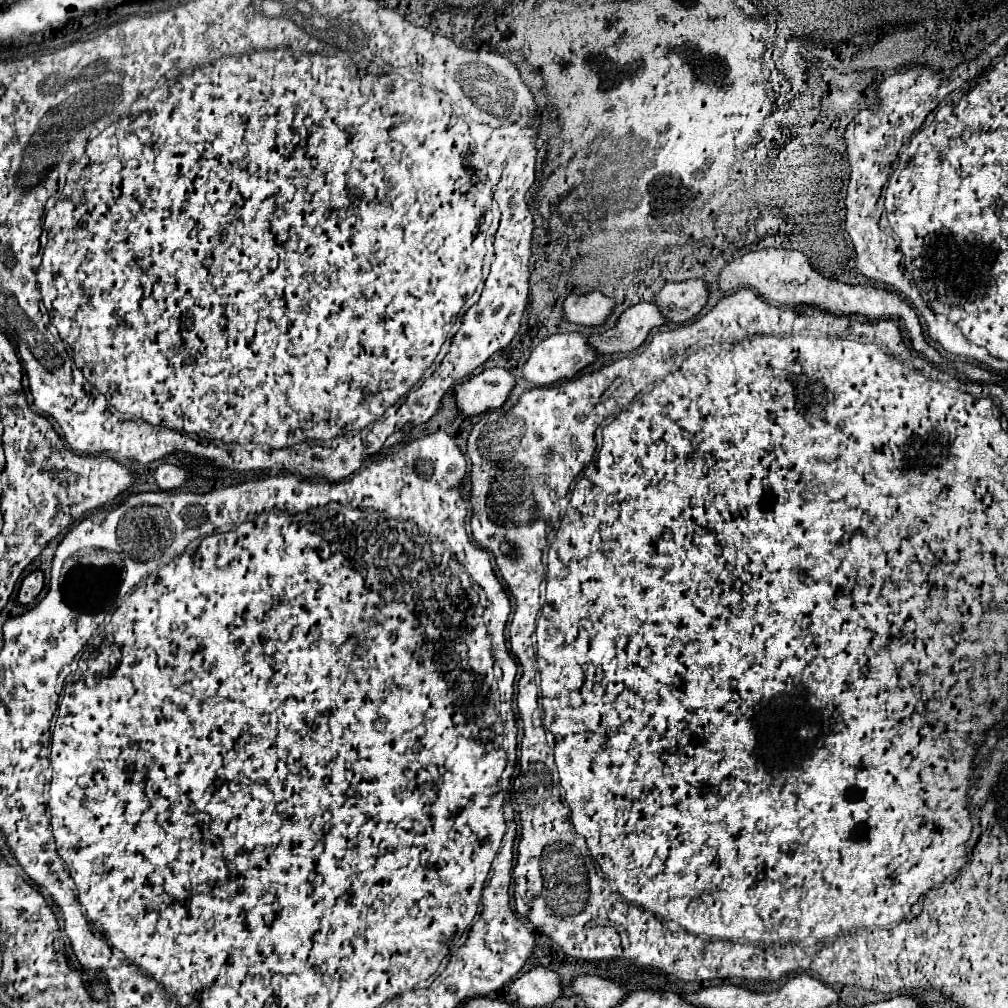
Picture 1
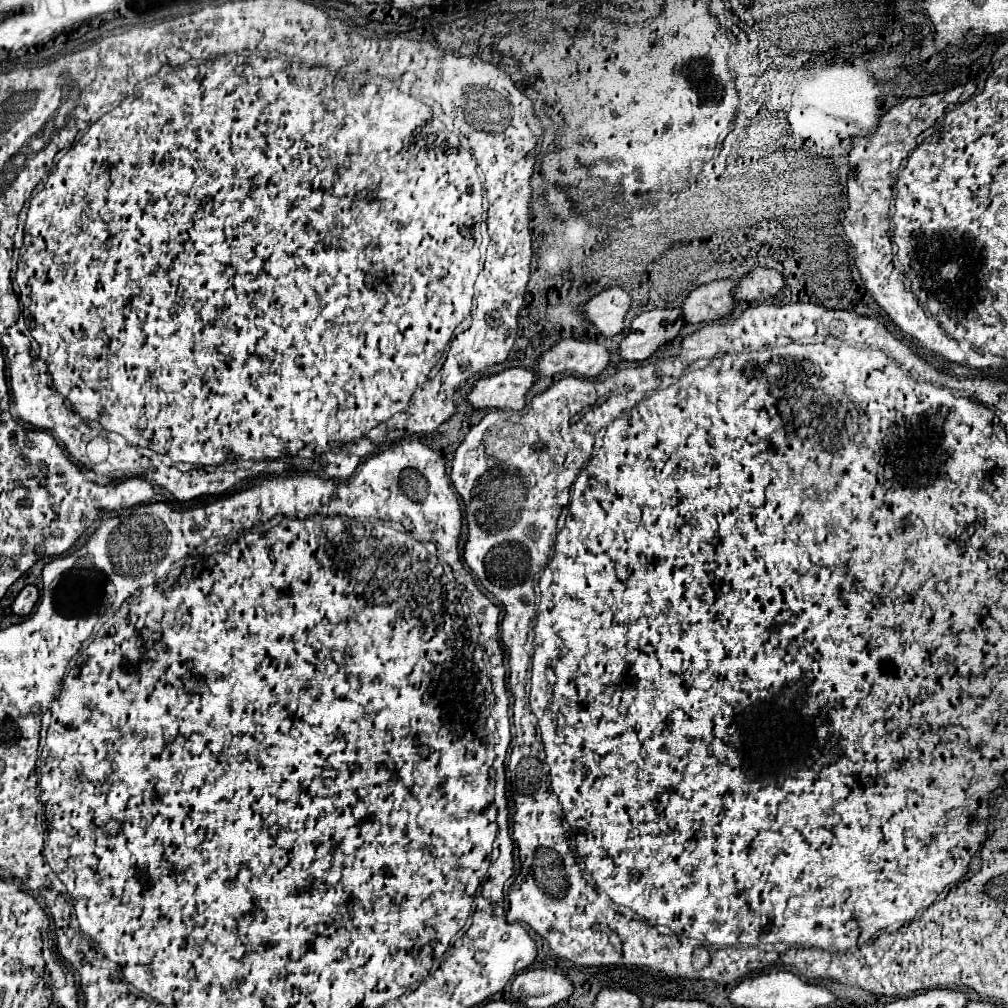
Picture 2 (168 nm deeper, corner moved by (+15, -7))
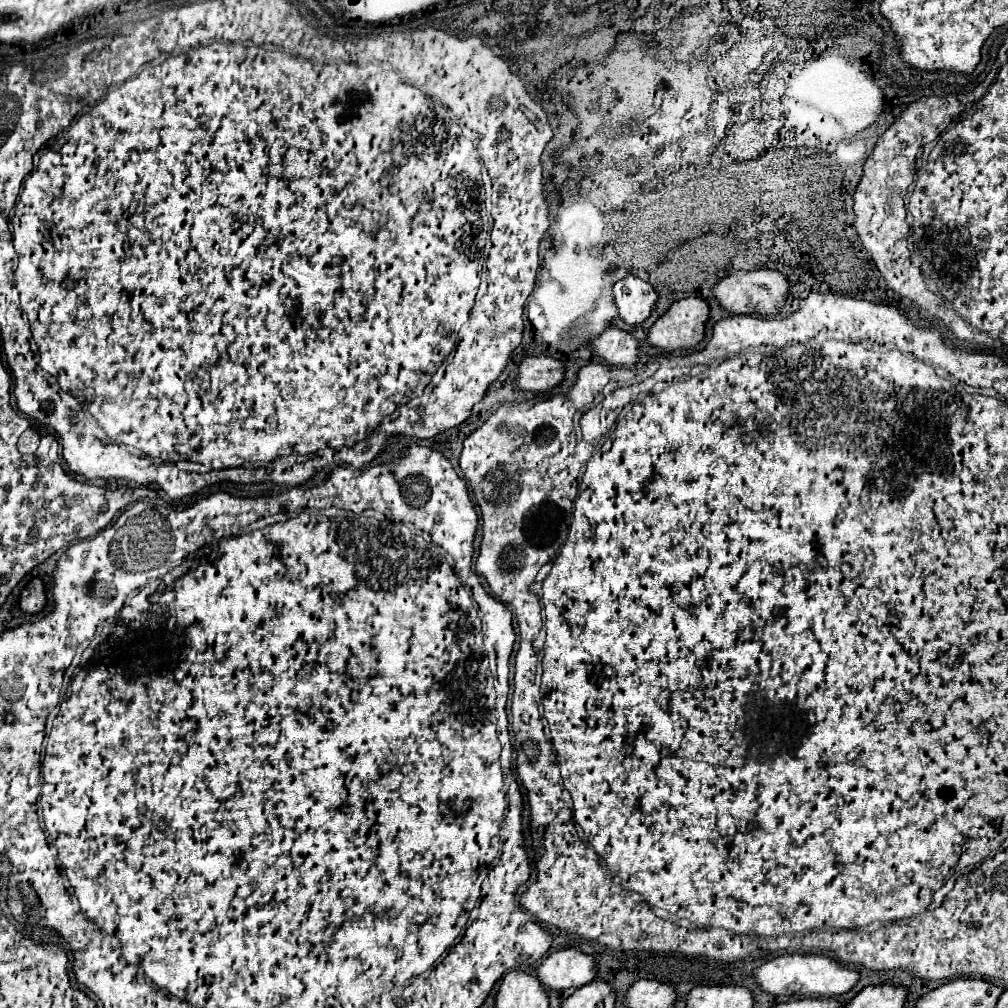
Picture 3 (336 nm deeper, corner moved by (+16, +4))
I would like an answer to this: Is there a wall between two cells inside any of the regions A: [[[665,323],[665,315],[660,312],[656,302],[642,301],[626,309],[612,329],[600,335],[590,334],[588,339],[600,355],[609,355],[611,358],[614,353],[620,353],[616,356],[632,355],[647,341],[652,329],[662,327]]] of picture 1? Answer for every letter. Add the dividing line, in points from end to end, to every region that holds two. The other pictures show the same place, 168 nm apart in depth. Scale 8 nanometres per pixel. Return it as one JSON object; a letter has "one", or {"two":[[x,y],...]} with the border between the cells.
{"A":"one"}

